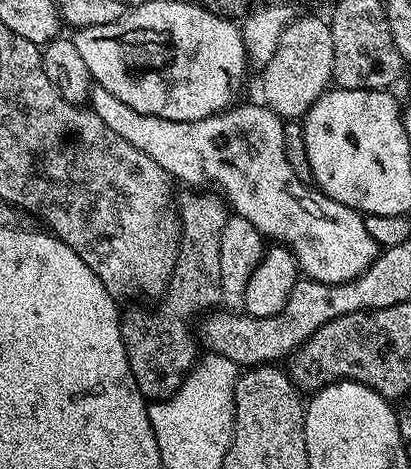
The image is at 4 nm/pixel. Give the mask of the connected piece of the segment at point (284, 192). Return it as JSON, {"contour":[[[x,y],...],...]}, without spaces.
{"contour":[[[96,87],[90,94],[92,112],[98,115],[98,119],[102,119],[102,123],[106,123],[106,127],[110,127],[110,131],[122,135],[126,143],[134,143],[138,151],[150,155],[150,159],[154,159],[158,167],[167,171],[169,177],[179,184],[181,181],[188,185],[184,187],[214,187],[235,216],[247,219],[265,238],[273,237],[276,240],[273,242],[283,243],[291,249],[299,272],[305,278],[337,285],[362,276],[376,262],[378,256],[378,246],[374,239],[370,239],[370,231],[366,231],[364,217],[356,210],[330,199],[312,185],[304,185],[298,175],[294,175],[294,167],[290,167],[290,159],[286,159],[284,121],[275,111],[263,103],[240,104],[235,104],[215,117],[197,121],[171,121],[158,115],[142,115],[134,111],[134,107],[126,107],[122,99],[110,95],[110,91],[105,89]]]}

